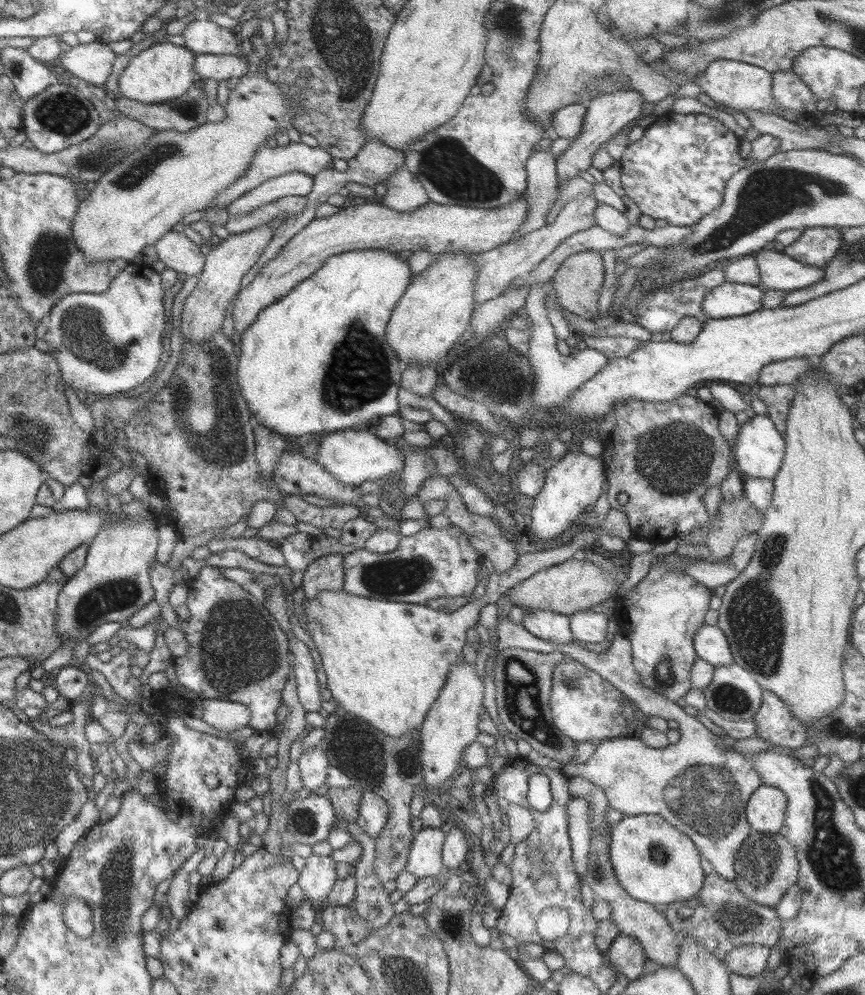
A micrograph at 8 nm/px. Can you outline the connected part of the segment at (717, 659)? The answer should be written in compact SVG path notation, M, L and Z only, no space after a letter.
M702 624L693 634L692 648L697 659L709 663L713 668L733 662L727 640L717 625Z

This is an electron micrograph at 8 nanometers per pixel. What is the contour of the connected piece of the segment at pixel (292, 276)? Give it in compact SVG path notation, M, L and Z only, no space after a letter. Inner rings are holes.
M524 194L493 209L441 205L431 201L409 211L391 210L380 202L342 206L337 213L327 218L312 219L291 236L277 256L261 266L253 279L238 292L237 300L231 310L233 332L241 336L261 309L285 297L293 286L313 274L313 271L321 267L321 263L329 256L363 249L384 250L404 256L419 250L431 254L445 251L469 251L472 254L479 254L511 240L513 232L517 232L517 228L523 224L525 218L527 218L527 201Z

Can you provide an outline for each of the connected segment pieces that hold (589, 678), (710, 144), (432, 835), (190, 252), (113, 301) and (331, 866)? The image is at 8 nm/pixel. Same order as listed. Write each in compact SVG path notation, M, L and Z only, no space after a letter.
M573 659L561 661L553 667L549 710L553 726L571 742L590 742L597 744L605 739L624 736L630 733L630 725L619 714L623 694L612 688L599 674L587 670Z
M666 111L648 125L641 138L624 148L618 161L623 194L637 205L643 216L663 220L671 226L691 227L701 216L707 216L721 204L729 177L746 166L746 162L737 156L739 140L716 118L703 113L676 114Z
M421 828L413 835L411 848L407 855L407 862L404 870L410 872L415 879L436 876L442 872L443 864L441 864L441 847L444 841L444 833L440 829Z
M166 232L152 245L157 260L163 262L169 270L178 273L180 278L199 276L201 273L205 256L199 250L199 246L191 242L182 232Z
M128 263L127 266L119 271L107 286L107 289L101 291L100 294L88 294L88 293L74 293L67 294L62 297L56 304L49 310L45 318L46 332L43 334L43 340L47 344L47 353L56 362L57 369L59 369L59 375L61 375L61 381L63 381L64 388L72 388L81 397L87 396L87 394L101 394L101 396L114 395L119 392L131 390L139 384L143 384L155 370L155 366L159 362L159 356L163 345L161 345L161 338L164 334L164 310L163 310L163 288L161 288L161 280L159 273L153 271L149 265Z
M309 855L298 862L297 886L303 897L312 902L321 902L327 898L329 889L336 881L335 862L328 856Z

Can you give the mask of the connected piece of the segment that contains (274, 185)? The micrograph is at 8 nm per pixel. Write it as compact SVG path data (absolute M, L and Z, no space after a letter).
M297 171L265 179L261 184L229 203L226 208L228 217L241 216L249 213L251 209L261 207L261 205L279 198L303 198L311 190L312 180L312 176Z

